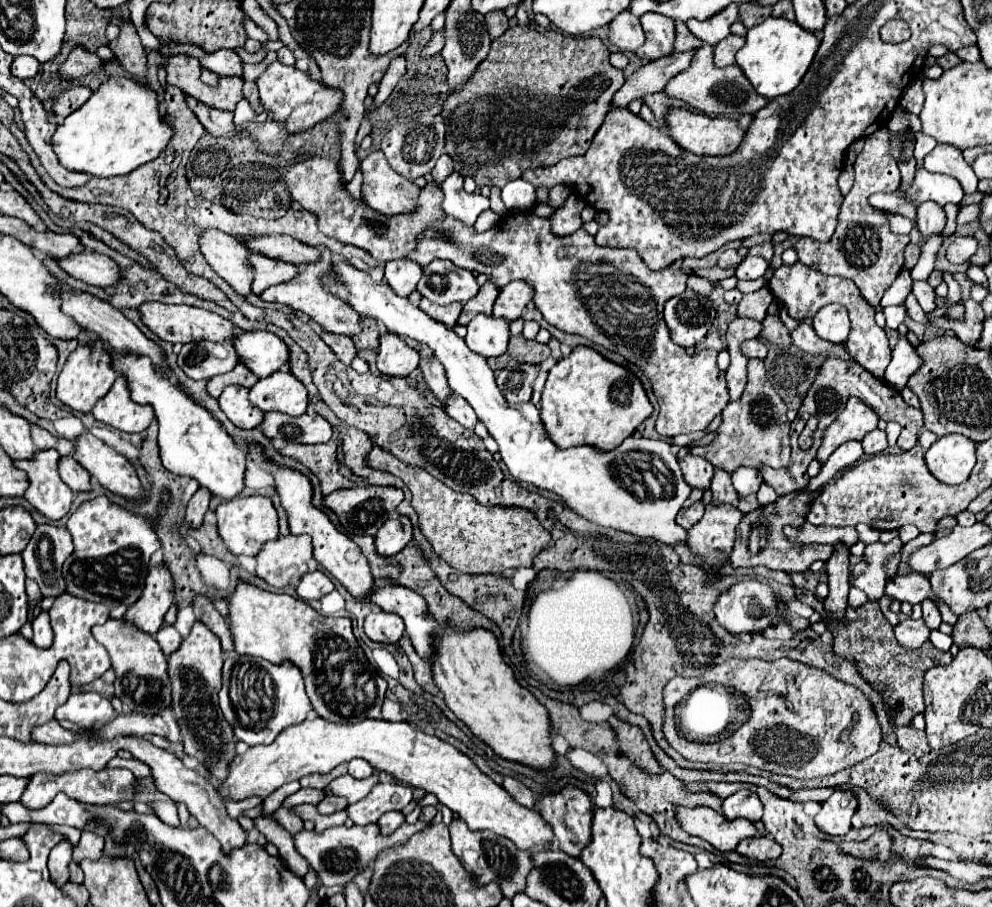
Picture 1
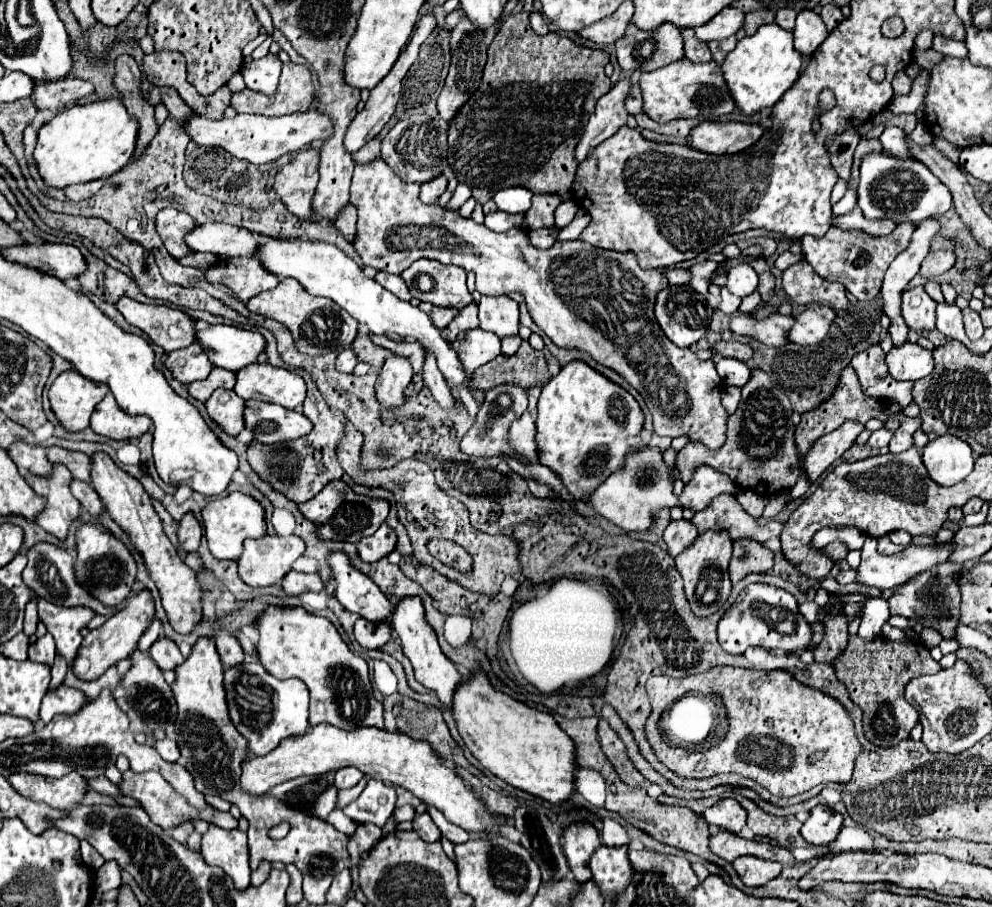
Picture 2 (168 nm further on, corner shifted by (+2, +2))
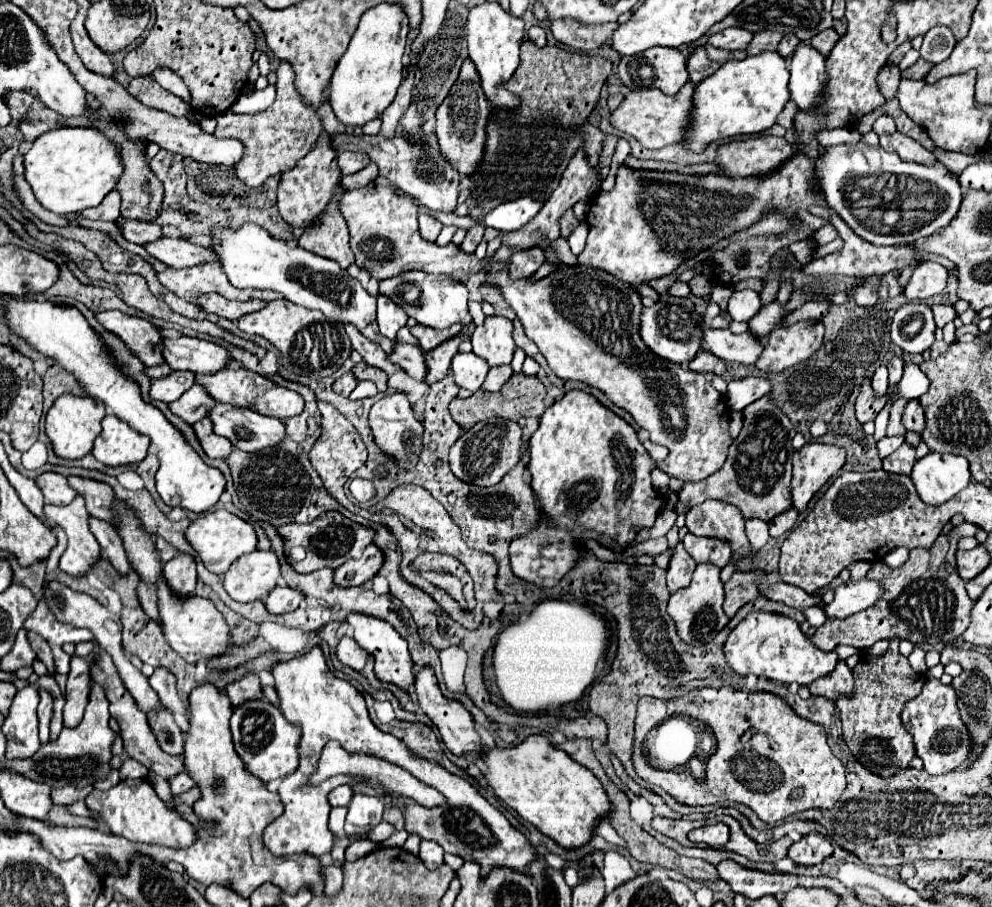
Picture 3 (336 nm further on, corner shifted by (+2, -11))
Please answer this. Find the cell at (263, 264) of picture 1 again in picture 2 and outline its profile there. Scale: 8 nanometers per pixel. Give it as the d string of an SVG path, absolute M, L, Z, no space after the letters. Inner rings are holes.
M223 258L205 272L205 278L211 284L225 284L241 302L271 290L279 282L279 278L263 270L255 258Z

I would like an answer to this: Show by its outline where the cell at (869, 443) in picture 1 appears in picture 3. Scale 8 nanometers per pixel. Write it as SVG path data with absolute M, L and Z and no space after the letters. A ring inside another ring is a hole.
M897 435L897 437L885 437L885 439L881 439L879 443L877 443L877 449L879 449L879 455L881 457L887 457L887 455L891 455L901 443L905 441L905 437L903 435Z

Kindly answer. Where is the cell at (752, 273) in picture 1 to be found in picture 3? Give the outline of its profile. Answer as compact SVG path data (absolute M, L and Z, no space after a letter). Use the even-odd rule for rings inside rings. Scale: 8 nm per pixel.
M751 289L735 291L729 299L729 315L733 321L749 321L753 315L759 313L759 309L761 309L761 297Z

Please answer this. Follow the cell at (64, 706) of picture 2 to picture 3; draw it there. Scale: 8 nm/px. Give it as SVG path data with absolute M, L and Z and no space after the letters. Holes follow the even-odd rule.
M39 689L39 695L41 695L39 707L37 707L37 715L39 715L39 739L41 739L41 743L47 743L49 741L49 723L51 723L51 717L53 717L53 699L43 689Z

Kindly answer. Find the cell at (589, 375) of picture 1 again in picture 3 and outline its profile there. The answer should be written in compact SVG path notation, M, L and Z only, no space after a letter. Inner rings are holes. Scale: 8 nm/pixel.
M579 389L567 391L567 393L563 395L563 399L555 401L551 407L545 409L545 413L543 413L541 419L539 419L539 429L537 429L537 431L533 433L533 437L529 439L529 471L531 471L531 477L533 477L531 487L533 487L533 491L539 495L539 501L541 501L541 505L543 505L543 509L545 509L545 515L549 517L549 521L545 521L539 529L535 529L533 535L517 537L517 539L511 543L511 547L509 547L509 557L511 557L511 567L513 567L515 575L521 577L521 579L527 579L527 581L531 581L531 583L535 583L535 585L539 585L539 587L553 587L553 585L559 583L559 579L575 565L575 561L577 561L577 557L579 557L577 547L581 545L581 541L583 541L583 539L597 539L597 541L599 541L599 535L611 537L611 539L615 541L615 551L623 551L623 549L635 539L635 533L637 533L639 529L651 527L651 525L655 523L655 519L657 519L657 515L659 515L659 511L661 511L661 507L663 507L663 497L653 489L651 477L649 477L653 465L655 465L653 459L649 457L649 453L645 451L645 447L643 447L641 441L637 439L637 431L635 431L623 417L615 415L611 409L607 409L605 405L601 405L593 395L589 395L589 393L585 393L585 391L579 391Z

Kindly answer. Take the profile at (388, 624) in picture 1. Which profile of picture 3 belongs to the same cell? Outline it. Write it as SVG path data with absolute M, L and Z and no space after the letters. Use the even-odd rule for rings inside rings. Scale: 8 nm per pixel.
M343 637L341 643L339 643L339 647L337 647L337 657L339 657L341 663L345 663L345 665L357 669L357 671L361 671L371 655L365 649L361 649L359 643L353 637Z

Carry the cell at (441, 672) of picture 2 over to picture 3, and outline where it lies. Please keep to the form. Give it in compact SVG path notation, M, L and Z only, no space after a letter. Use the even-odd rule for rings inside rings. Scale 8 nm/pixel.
M417 667L413 685L415 685L415 693L417 693L417 699L419 699L419 705L421 705L423 713L433 721L433 725L437 725L439 735L441 735L443 743L447 745L447 749L453 751L455 755L463 755L463 753L469 751L473 755L473 759L477 759L477 755L481 753L481 739L479 739L479 735L473 727L473 717L459 701L447 699L441 693L435 671L431 667Z

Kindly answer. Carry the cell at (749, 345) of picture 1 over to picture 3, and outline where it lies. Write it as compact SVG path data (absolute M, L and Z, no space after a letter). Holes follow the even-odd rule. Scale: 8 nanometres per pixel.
M699 351L699 355L695 355L695 359L689 363L689 367L693 371L701 371L701 373L715 373L719 377L727 375L727 365L723 359L709 355L709 351Z

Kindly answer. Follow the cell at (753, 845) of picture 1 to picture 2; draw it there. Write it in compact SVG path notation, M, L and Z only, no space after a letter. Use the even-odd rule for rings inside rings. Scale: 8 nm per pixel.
M753 856L737 858L733 862L733 868L739 874L739 878L743 880L743 884L749 886L749 888L763 886L771 878L777 878L781 874L779 862L767 862L767 860L759 860L759 858L753 858Z

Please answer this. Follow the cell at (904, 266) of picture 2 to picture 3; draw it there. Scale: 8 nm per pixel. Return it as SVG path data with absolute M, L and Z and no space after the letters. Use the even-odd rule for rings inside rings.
M893 357L891 361L889 361L889 365L887 365L887 369L889 369L889 389L887 389L887 395L891 397L891 387L895 387L895 383L901 379L901 375L903 375L903 359L901 357Z

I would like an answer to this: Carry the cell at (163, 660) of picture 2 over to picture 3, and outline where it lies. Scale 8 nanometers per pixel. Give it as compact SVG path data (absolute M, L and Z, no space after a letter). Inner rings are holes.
M157 667L157 669L153 671L153 675L149 677L149 683L151 683L151 687L157 691L163 707L167 707L169 711L185 713L185 705L183 705L183 701L181 701L179 695L177 695L175 675L173 675L167 667Z

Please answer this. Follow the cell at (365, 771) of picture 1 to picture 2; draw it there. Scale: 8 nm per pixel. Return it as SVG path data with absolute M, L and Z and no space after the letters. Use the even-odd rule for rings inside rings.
M339 768L337 772L335 772L335 780L333 780L333 786L337 788L337 790L343 790L343 788L353 788L359 780L363 778L363 774L359 772L359 770L355 770L355 768Z

